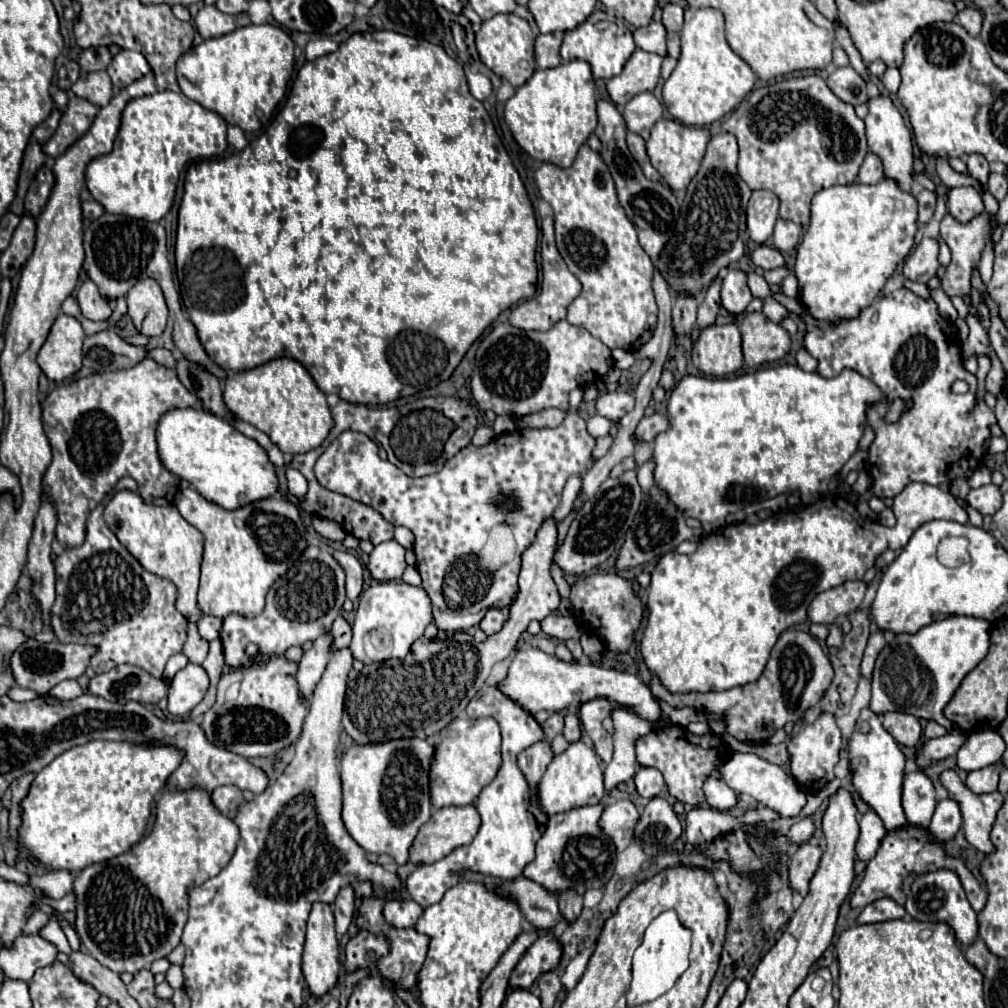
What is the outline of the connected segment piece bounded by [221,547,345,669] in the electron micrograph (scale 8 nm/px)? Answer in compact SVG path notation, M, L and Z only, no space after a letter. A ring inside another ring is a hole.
M307 547L301 555L299 563L295 563L287 575L283 575L267 593L267 603L261 615L253 619L245 619L239 615L229 615L223 619L221 643L225 665L231 669L245 667L249 663L259 661L261 657L283 655L291 645L303 645L307 641L315 641L323 635L345 601L345 571L333 559L331 553L319 547ZM255 643L259 647L257 655L247 655L247 645Z

